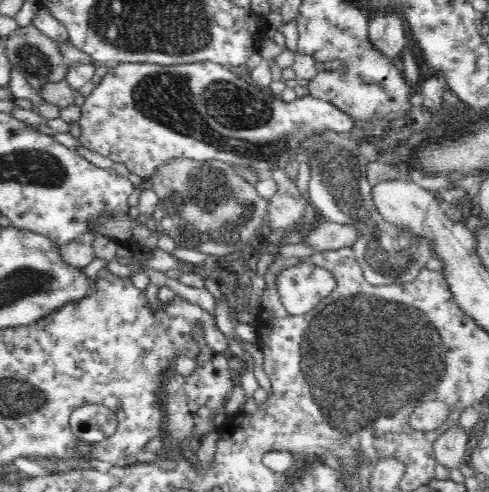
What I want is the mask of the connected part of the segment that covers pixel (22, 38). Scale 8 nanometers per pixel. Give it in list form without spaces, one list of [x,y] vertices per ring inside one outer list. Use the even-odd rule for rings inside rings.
[[[34,25],[19,27],[14,34],[8,36],[8,40],[3,42],[10,64],[17,69],[17,72],[24,75],[24,78],[38,93],[46,82],[60,82],[60,80],[67,78],[70,62],[64,59],[58,47],[58,42],[46,36]]]

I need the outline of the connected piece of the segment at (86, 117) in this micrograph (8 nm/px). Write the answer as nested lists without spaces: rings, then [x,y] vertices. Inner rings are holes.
[[[210,61],[196,62],[192,64],[176,64],[172,66],[162,66],[161,64],[146,63],[117,63],[113,64],[111,68],[108,68],[107,73],[103,76],[101,82],[94,86],[94,90],[91,94],[84,98],[84,103],[81,106],[80,127],[82,129],[81,136],[79,138],[82,146],[102,154],[102,156],[108,156],[114,162],[123,162],[131,173],[136,173],[144,180],[150,178],[160,165],[167,163],[170,159],[178,157],[186,157],[188,159],[194,159],[202,162],[211,160],[220,160],[226,164],[240,167],[250,167],[258,173],[265,170],[272,170],[275,166],[280,164],[284,165],[294,160],[298,152],[302,152],[301,142],[310,136],[318,136],[326,130],[331,132],[340,132],[342,134],[348,134],[352,128],[356,127],[356,122],[350,115],[342,109],[332,105],[332,103],[314,98],[308,94],[303,97],[297,97],[292,102],[286,102],[283,99],[274,100],[274,94],[270,92],[264,93],[259,90],[259,87],[253,85],[247,78],[242,78],[236,73],[235,70],[224,68],[220,64],[216,64]]]

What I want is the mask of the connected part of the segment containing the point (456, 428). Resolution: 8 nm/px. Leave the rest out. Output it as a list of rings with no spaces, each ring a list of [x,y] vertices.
[[[460,423],[452,425],[443,432],[433,444],[435,460],[445,468],[459,469],[465,463],[466,444],[471,441]]]

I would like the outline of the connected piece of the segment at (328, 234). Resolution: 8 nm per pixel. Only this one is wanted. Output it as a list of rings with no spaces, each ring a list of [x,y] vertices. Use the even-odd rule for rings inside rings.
[[[322,220],[304,234],[301,242],[313,247],[316,252],[324,252],[350,248],[358,238],[360,238],[358,227]]]

